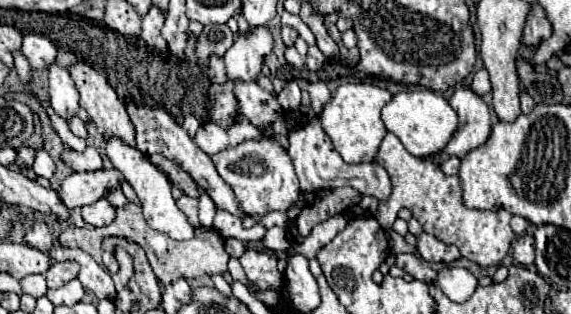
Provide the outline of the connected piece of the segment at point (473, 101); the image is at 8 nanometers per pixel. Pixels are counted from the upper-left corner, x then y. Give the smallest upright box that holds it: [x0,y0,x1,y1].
[430,87,492,163]

